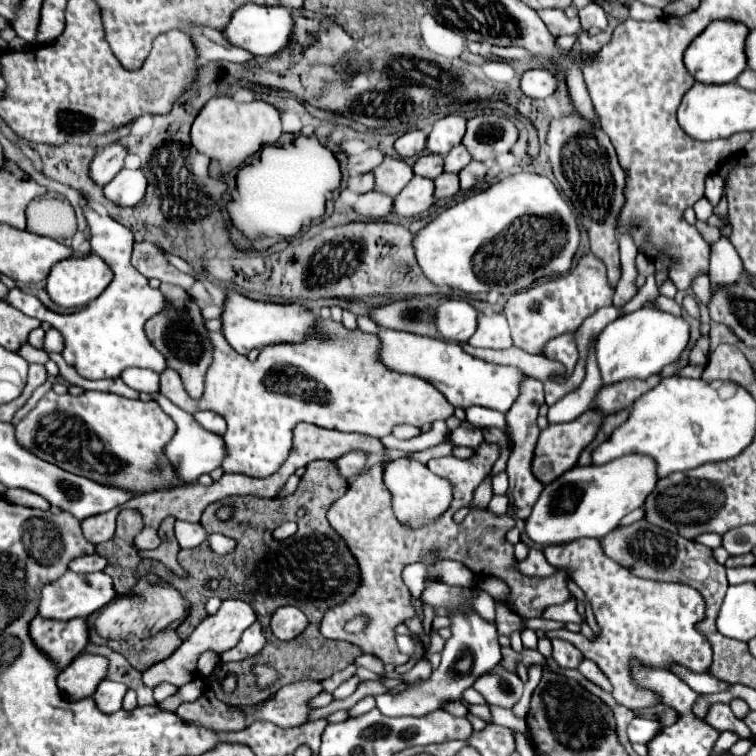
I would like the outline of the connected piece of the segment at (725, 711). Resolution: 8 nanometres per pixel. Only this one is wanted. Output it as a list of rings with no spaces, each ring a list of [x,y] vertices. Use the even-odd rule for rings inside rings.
[[[721,702],[711,704],[709,710],[707,710],[705,720],[707,720],[707,724],[711,724],[711,726],[713,726],[715,730],[719,730],[719,732],[731,730],[731,732],[737,732],[741,738],[751,738],[751,736],[753,736],[751,730],[747,728],[747,724],[743,724],[743,720],[739,720],[739,718],[731,712],[729,704],[721,704]]]

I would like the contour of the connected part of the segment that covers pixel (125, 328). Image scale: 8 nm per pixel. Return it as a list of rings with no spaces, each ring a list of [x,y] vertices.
[[[93,208],[85,210],[85,218],[91,228],[93,252],[101,256],[113,270],[113,280],[107,286],[107,290],[97,300],[93,300],[75,314],[55,314],[47,310],[33,294],[27,294],[19,288],[11,288],[5,302],[11,304],[13,308],[19,308],[23,314],[47,322],[51,328],[59,330],[65,340],[65,350],[61,352],[61,356],[69,366],[77,370],[79,376],[87,380],[117,378],[121,370],[129,366],[161,372],[165,368],[165,358],[147,340],[143,324],[147,318],[151,318],[165,306],[163,294],[151,288],[149,280],[131,266],[129,258],[133,250],[133,234],[129,228],[115,222],[111,216],[103,218]]]

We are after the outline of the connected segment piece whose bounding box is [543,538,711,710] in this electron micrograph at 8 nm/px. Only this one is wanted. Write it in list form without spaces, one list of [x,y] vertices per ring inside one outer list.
[[[595,538],[547,546],[543,552],[549,564],[561,570],[565,568],[571,580],[581,586],[601,630],[597,636],[585,638],[581,632],[561,628],[547,632],[547,638],[567,640],[575,644],[585,658],[593,660],[613,684],[613,698],[619,704],[631,710],[643,710],[647,706],[657,706],[661,700],[655,692],[631,680],[631,672],[627,672],[627,660],[631,660],[631,656],[635,656],[635,660],[647,660],[647,664],[655,664],[655,668],[671,670],[673,664],[679,664],[697,674],[707,672],[707,666],[711,666],[711,644],[695,630],[695,624],[705,614],[705,602],[693,586],[639,578],[611,560]]]

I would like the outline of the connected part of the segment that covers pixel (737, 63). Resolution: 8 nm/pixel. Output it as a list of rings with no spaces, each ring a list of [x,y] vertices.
[[[731,20],[711,22],[685,50],[685,56],[683,56],[685,68],[691,70],[691,76],[697,82],[703,82],[703,84],[729,84],[729,82],[735,82],[737,76],[747,68],[745,52],[743,52],[747,34],[749,34],[749,28],[745,28],[739,22],[731,22]]]

